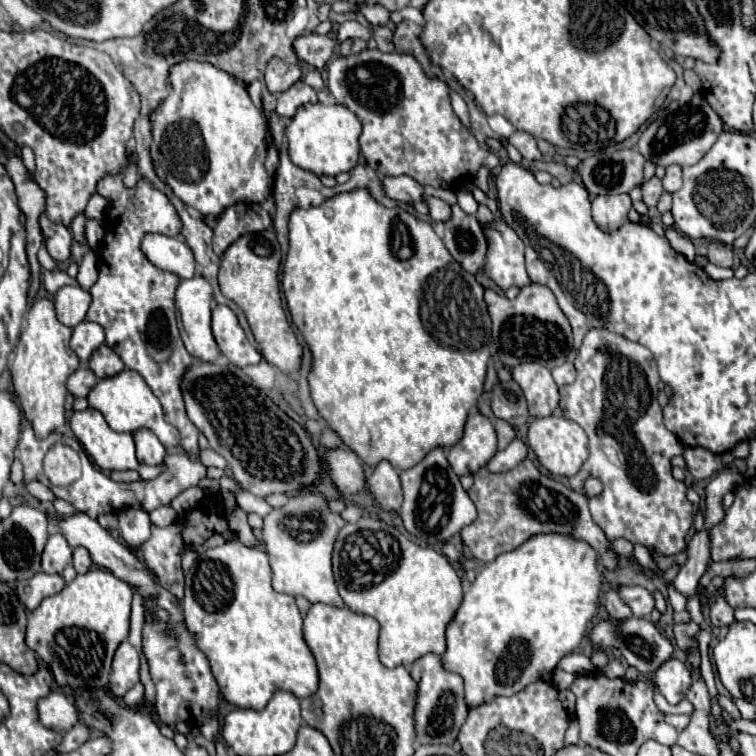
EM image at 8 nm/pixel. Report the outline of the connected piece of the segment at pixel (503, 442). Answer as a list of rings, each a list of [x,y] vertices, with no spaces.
[[[497,420],[495,430],[497,430],[497,438],[499,438],[499,450],[503,450],[515,438],[515,430],[505,420]]]

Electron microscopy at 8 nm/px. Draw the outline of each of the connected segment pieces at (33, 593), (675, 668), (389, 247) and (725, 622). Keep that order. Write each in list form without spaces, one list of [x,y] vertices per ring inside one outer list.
[[[39,572],[29,582],[27,580],[17,582],[17,596],[27,610],[35,610],[41,604],[41,600],[61,592],[63,586],[65,586],[65,582],[59,574]]]
[[[671,658],[669,662],[665,662],[655,672],[655,680],[657,680],[657,686],[659,686],[661,694],[673,706],[679,704],[685,698],[687,690],[691,688],[691,682],[693,682],[689,668],[683,662],[675,660],[675,658]]]
[[[365,188],[335,194],[333,198],[323,200],[323,204],[319,206],[309,206],[309,208],[297,206],[291,212],[291,220],[289,220],[289,254],[283,268],[281,284],[283,284],[283,292],[287,298],[293,324],[301,330],[313,354],[313,368],[309,374],[309,388],[311,388],[313,404],[317,406],[325,422],[331,426],[331,430],[335,430],[343,438],[343,442],[365,464],[375,466],[381,460],[389,460],[397,470],[405,470],[421,462],[431,450],[453,446],[461,440],[467,414],[477,404],[483,392],[485,370],[487,370],[487,360],[489,360],[489,350],[487,350],[483,330],[491,326],[491,318],[487,312],[487,304],[483,300],[483,286],[475,280],[473,274],[465,272],[461,264],[453,260],[443,240],[435,234],[429,222],[423,222],[411,216],[401,206],[387,208],[379,204]]]
[[[719,594],[711,604],[711,624],[713,626],[731,626],[735,622],[733,608],[727,604],[727,600]]]

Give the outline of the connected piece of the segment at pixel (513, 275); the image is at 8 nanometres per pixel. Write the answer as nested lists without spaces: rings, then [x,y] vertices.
[[[493,222],[491,230],[485,230],[489,250],[487,250],[487,262],[485,262],[485,274],[495,280],[501,290],[507,290],[509,286],[527,286],[531,280],[525,270],[523,260],[523,244],[519,236],[503,222]]]

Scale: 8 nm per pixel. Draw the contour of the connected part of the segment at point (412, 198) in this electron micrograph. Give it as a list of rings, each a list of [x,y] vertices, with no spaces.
[[[409,176],[383,178],[383,186],[385,186],[387,196],[397,202],[423,202],[425,198],[423,186]]]

